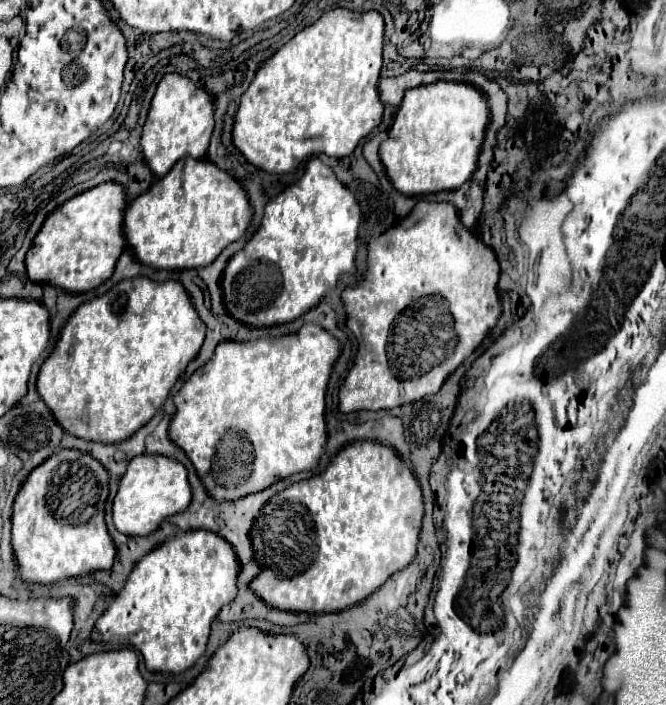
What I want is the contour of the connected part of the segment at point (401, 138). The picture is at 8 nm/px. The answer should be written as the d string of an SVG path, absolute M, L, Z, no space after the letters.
M433 82L407 90L395 112L387 140L379 148L381 162L395 190L409 196L457 190L477 168L487 122L489 106L483 94L471 84Z

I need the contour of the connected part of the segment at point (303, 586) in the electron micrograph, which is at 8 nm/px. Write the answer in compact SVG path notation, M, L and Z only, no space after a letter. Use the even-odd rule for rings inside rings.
M355 440L343 446L321 474L289 484L261 508L249 532L253 558L261 566L261 574L249 582L249 588L267 606L279 610L321 614L351 608L413 560L421 520L423 496L409 462L385 444Z

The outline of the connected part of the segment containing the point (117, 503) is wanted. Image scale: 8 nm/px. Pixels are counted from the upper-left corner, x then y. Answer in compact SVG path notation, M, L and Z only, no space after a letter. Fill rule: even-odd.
M141 454L129 462L119 480L119 490L113 500L113 524L127 536L147 536L155 532L167 516L183 512L189 502L191 488L185 466L161 454Z

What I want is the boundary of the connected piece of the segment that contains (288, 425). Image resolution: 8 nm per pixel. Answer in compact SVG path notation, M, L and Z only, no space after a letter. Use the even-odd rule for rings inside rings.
M303 324L293 334L251 342L227 342L225 338L215 356L183 384L175 394L177 412L169 424L169 440L193 462L215 502L261 492L273 482L317 466L327 444L325 390L339 352L341 344L317 324Z

